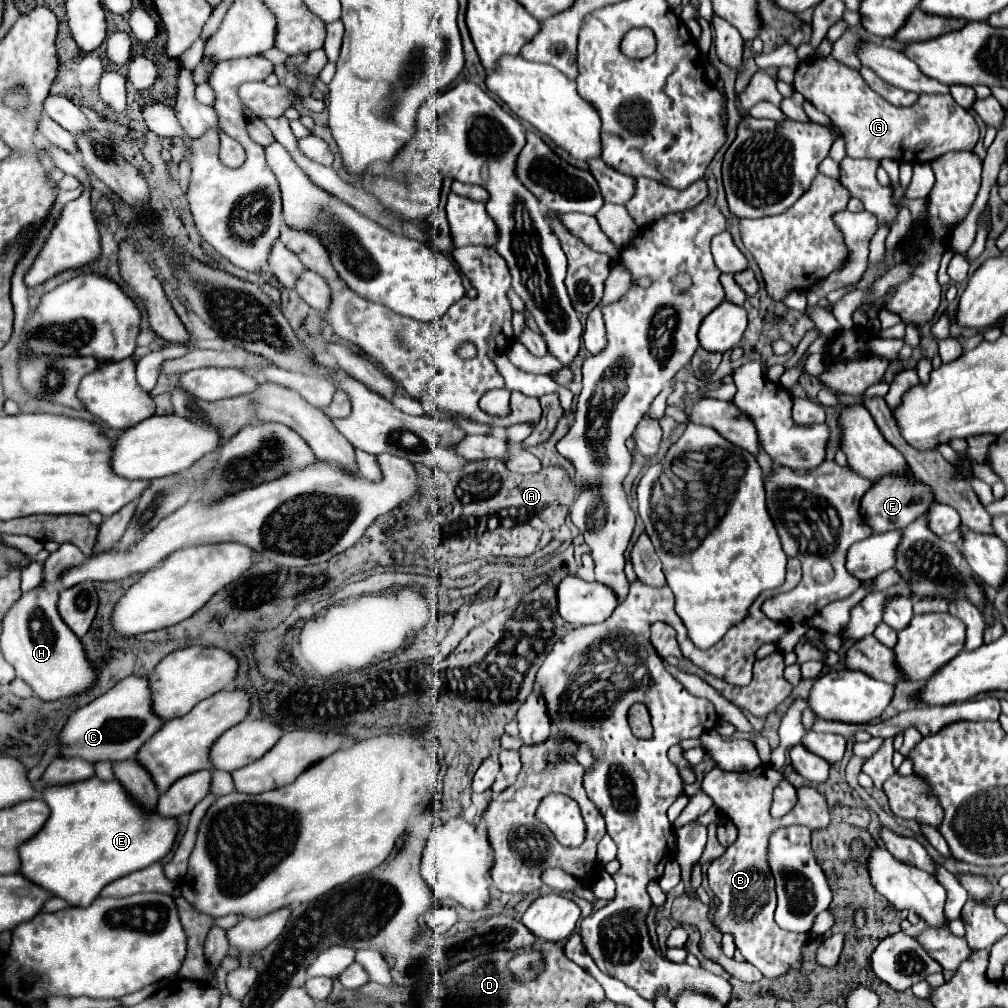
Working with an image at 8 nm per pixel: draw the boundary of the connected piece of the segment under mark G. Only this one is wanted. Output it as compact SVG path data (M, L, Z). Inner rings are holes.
M831 56L801 62L795 74L795 90L817 110L825 112L845 138L845 150L853 158L893 158L905 162L931 162L951 150L973 150L979 140L975 118L953 104L949 94L921 94L909 108L897 108L877 96L857 70L835 62Z

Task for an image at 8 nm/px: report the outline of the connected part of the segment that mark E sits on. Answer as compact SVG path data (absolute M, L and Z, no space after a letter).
M93 776L91 780L83 780L77 784L49 786L47 792L41 794L51 808L51 816L33 840L25 840L25 844L21 844L19 874L27 880L33 880L41 888L47 888L47 892L51 892L53 896L63 898L69 906L87 908L109 882L141 870L153 862L159 862L173 846L177 820L163 818L157 812L153 812L153 816L149 816L145 810L141 812L141 808L123 792L123 786L117 780L103 782Z

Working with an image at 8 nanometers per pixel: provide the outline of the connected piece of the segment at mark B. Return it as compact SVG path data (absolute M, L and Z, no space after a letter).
M762 764L757 770L745 772L745 776L743 772L723 772L719 768L713 768L709 774L705 774L701 790L739 830L735 844L731 844L723 856L713 860L707 870L709 888L721 900L715 912L715 926L721 932L731 932L735 936L735 946L741 950L747 962L761 970L765 978L777 978L789 966L801 966L801 946L807 942L809 936L787 932L773 920L777 896L773 874L769 872L769 836L777 828L791 824L805 824L811 830L825 828L830 824L830 815L823 794L819 794L815 788L799 788L799 800L795 808L787 816L773 820L769 816L771 792L777 782L783 780L783 774L772 769L769 764Z

